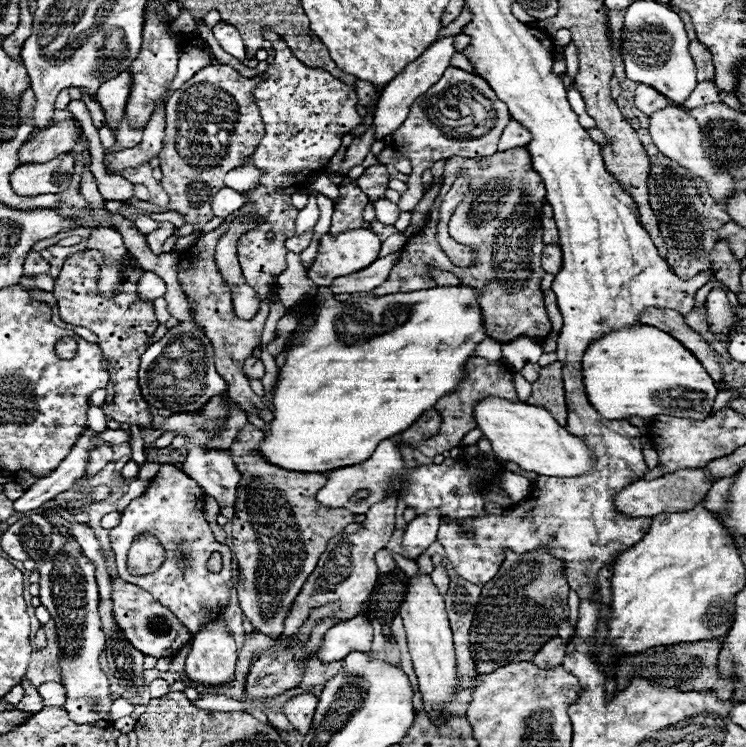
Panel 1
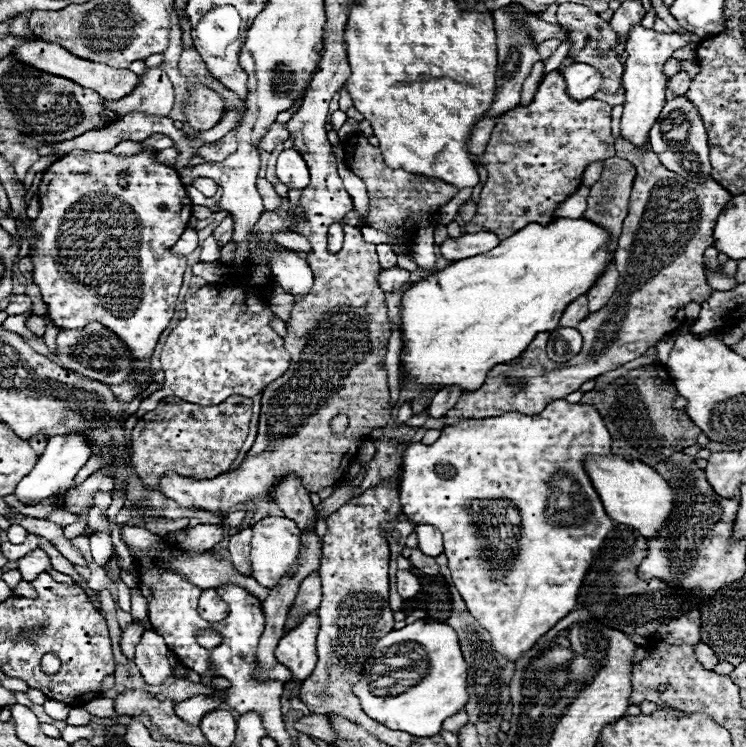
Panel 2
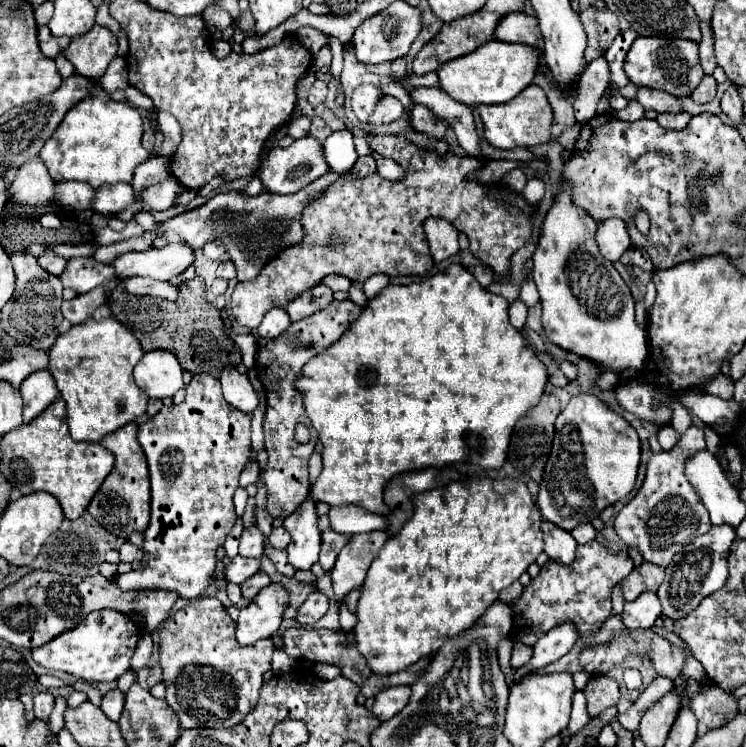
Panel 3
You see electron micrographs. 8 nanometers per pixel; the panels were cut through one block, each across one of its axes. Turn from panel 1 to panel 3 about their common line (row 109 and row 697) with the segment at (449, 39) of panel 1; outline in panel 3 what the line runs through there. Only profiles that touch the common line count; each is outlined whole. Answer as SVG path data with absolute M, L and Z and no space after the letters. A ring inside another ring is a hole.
M410 686L386 688L380 694L376 694L372 712L380 718L380 722L390 720L394 714L398 714L408 704L408 698L410 698Z

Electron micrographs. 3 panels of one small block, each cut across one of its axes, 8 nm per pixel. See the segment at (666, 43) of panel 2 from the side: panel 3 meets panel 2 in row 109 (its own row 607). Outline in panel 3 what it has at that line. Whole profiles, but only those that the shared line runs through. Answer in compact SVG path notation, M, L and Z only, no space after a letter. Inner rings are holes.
M640 594L640 598L624 604L622 620L630 630L652 628L656 618L660 618L660 600L656 598L656 594Z

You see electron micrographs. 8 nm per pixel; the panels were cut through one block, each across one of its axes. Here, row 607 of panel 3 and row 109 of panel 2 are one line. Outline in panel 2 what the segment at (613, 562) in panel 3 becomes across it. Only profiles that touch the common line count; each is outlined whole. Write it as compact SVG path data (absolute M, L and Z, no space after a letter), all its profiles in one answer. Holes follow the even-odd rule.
M558 70L548 72L542 78L532 104L516 106L498 118L498 124L492 130L490 144L486 146L486 154L478 158L478 162L484 164L488 170L488 180L480 192L476 216L468 224L464 224L466 230L474 232L474 226L480 226L492 230L500 240L504 240L530 222L548 224L552 222L552 212L556 210L556 206L580 188L586 166L614 156L614 138L610 132L612 106L594 98L580 102L572 100L564 92L564 88L564 76L560 76Z

